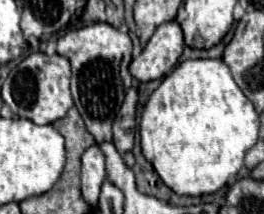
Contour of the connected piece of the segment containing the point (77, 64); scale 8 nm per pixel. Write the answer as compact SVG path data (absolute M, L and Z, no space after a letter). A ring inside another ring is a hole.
M93 23L89 27L77 29L77 31L69 31L65 37L61 37L57 41L57 53L67 57L71 61L71 69L73 69L73 77L71 77L71 93L73 93L73 101L75 107L79 109L89 133L97 139L97 143L101 141L111 141L111 123L115 119L115 113L119 111L123 99L125 99L125 79L123 79L123 59L125 55L131 51L131 39L127 33L119 33L115 27L111 27L109 23Z

